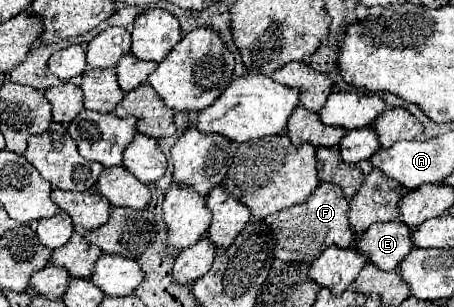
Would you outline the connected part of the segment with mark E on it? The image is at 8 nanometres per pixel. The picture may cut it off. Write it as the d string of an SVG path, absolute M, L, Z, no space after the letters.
M401 221L371 225L357 241L357 247L367 253L369 261L383 271L393 271L413 251L413 227Z

